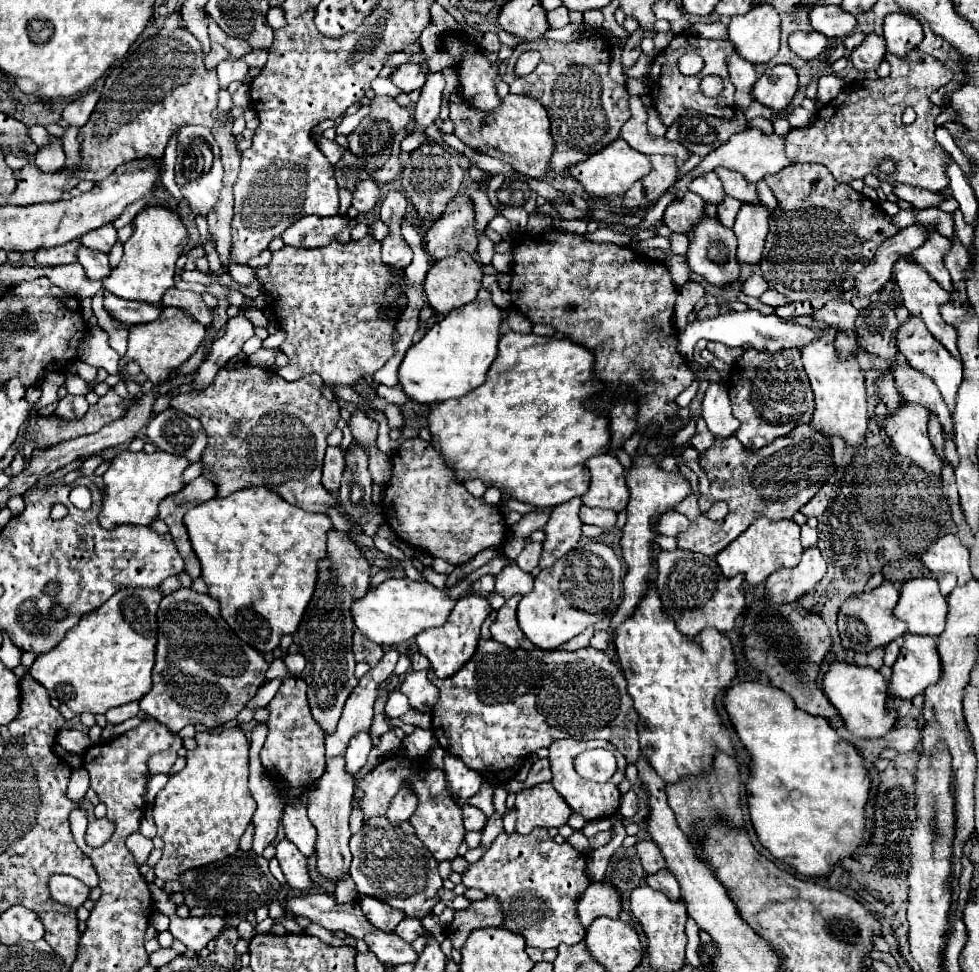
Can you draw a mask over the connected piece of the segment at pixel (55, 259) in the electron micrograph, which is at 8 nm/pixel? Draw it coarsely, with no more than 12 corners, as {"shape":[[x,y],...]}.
{"shape":[[81,241],[39,249],[35,261],[45,267],[75,263]]}

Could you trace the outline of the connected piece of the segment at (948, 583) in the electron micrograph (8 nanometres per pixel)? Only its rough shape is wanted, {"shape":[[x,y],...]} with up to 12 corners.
{"shape":[[933,575],[947,597],[957,585],[955,575]]}

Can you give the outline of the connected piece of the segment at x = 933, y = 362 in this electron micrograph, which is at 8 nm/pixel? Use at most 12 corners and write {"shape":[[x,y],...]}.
{"shape":[[913,317],[897,347],[909,365],[933,379],[949,411],[963,365]]}

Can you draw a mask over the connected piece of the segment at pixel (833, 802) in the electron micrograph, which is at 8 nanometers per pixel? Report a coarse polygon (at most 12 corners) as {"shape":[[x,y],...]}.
{"shape":[[739,683],[761,845],[825,877],[863,843],[871,777],[825,717]]}

